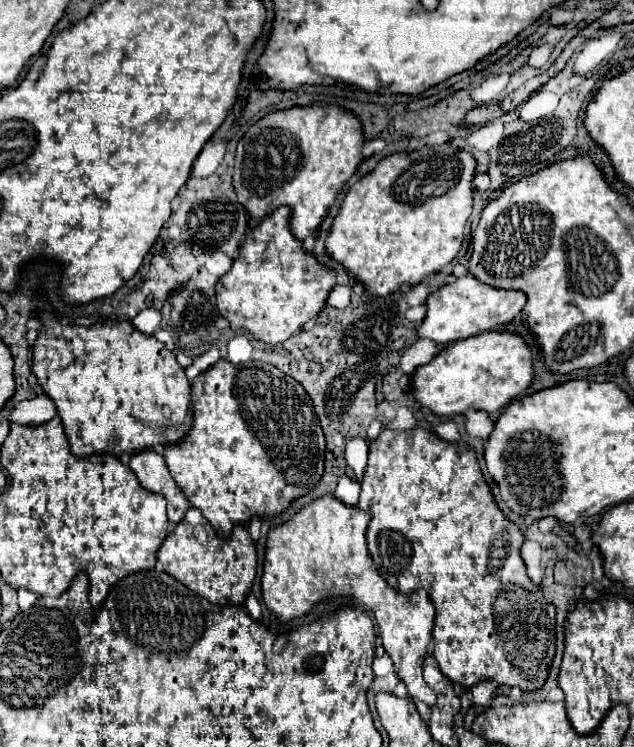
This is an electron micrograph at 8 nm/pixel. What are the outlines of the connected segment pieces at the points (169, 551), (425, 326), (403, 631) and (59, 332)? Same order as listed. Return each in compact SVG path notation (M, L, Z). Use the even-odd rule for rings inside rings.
M191 508L185 520L181 520L181 524L177 524L175 530L167 536L157 554L157 560L177 582L217 606L241 606L251 592L257 572L257 552L249 532L237 526L233 528L233 536L229 540L221 540L215 536L213 528L197 508Z
M465 276L455 280L453 284L445 284L443 288L435 290L427 298L425 306L427 314L417 330L419 338L431 338L439 346L447 346L451 342L465 340L481 332L497 330L499 326L511 322L525 306L525 294L515 290L495 290L487 284L477 284L477 280L473 280L471 276Z
M323 496L295 514L287 524L271 530L261 578L263 602L281 624L309 614L311 608L325 598L343 596L359 602L365 610L373 612L381 628L383 648L393 660L397 676L405 682L409 696L427 706L435 706L437 696L421 676L435 622L433 602L423 590L417 590L411 596L401 596L393 588L387 588L367 552L367 524L369 512L349 508L333 496Z
M41 312L39 314L41 322L43 322L43 330L39 332L35 344L33 344L33 374L37 376L41 388L45 390L45 394L55 402L57 406L57 414L63 422L63 428L65 428L65 434L69 438L69 444L71 444L71 452L73 456L77 458L85 458L85 456L93 456L93 454L111 454L115 458L119 458L121 454L137 454L141 452L143 448L157 448L157 446L169 446L169 444L179 444L191 430L191 424L193 424L193 410L191 410L191 384L183 372L183 368L179 366L177 358L173 352L169 352L155 336L147 336L139 330L133 328L131 322L113 322L113 320L105 320L101 324L93 324L89 328L85 326L65 326L61 324L55 314L51 312Z

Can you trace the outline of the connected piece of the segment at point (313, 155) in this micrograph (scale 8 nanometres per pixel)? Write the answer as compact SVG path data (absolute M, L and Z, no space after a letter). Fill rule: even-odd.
M337 106L291 108L263 116L237 144L233 188L247 214L261 222L279 206L291 208L289 228L297 240L315 234L343 184L363 160L361 122Z

